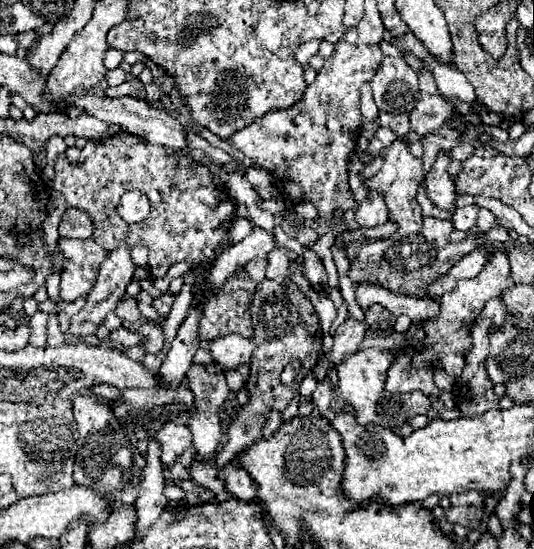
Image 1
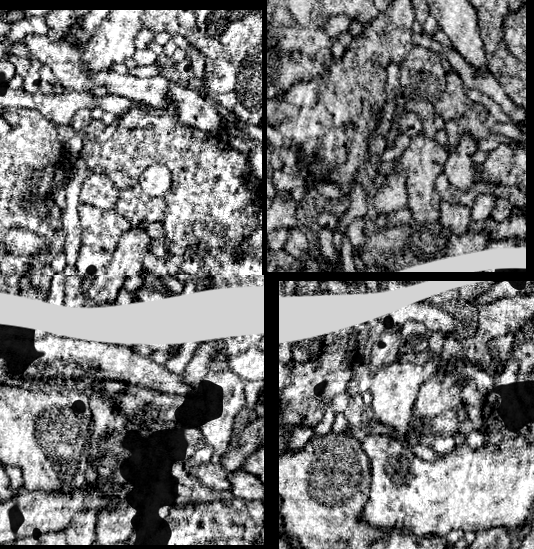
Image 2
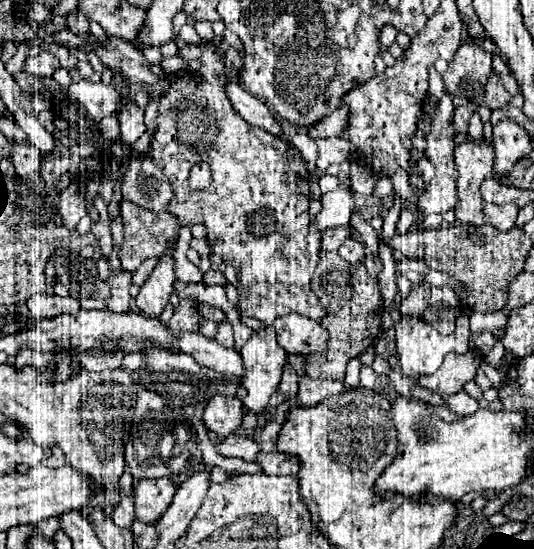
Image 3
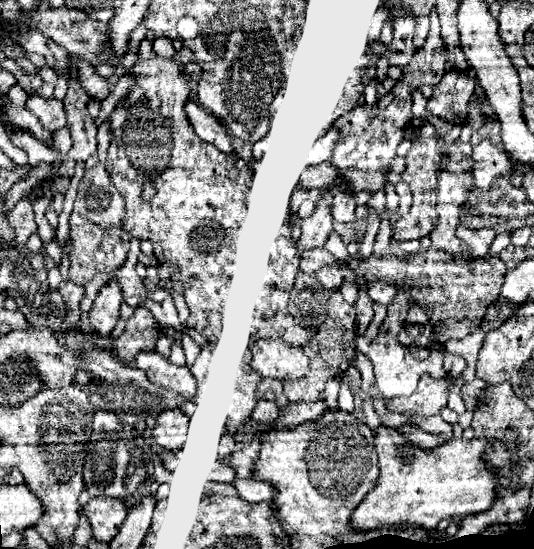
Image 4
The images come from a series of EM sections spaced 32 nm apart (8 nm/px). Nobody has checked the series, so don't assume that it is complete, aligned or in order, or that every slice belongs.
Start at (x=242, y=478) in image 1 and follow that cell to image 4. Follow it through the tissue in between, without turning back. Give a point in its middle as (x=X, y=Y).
(x=252, y=490)

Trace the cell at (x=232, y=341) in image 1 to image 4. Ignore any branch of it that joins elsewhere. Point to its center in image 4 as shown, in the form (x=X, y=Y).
(x=275, y=359)

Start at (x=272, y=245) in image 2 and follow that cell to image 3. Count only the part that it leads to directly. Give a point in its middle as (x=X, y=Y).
(x=333, y=239)

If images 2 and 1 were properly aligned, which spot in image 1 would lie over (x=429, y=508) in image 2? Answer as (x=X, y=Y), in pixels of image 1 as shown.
(x=403, y=479)

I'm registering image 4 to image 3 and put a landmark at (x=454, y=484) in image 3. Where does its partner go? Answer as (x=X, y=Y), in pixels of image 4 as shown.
(x=432, y=509)

